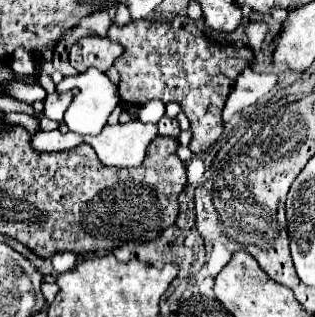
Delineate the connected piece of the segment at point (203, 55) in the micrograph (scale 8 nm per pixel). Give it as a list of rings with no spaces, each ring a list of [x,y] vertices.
[[[147,19],[131,21],[123,27],[111,25],[107,37],[121,43],[125,49],[115,61],[121,75],[117,85],[121,101],[133,105],[143,105],[151,99],[159,99],[161,103],[179,103],[193,131],[189,149],[193,153],[207,151],[223,131],[221,109],[237,75],[243,71],[243,67],[251,65],[253,51],[249,47],[235,49],[231,45],[217,45],[205,37],[185,31],[183,27],[173,29],[167,21]]]

